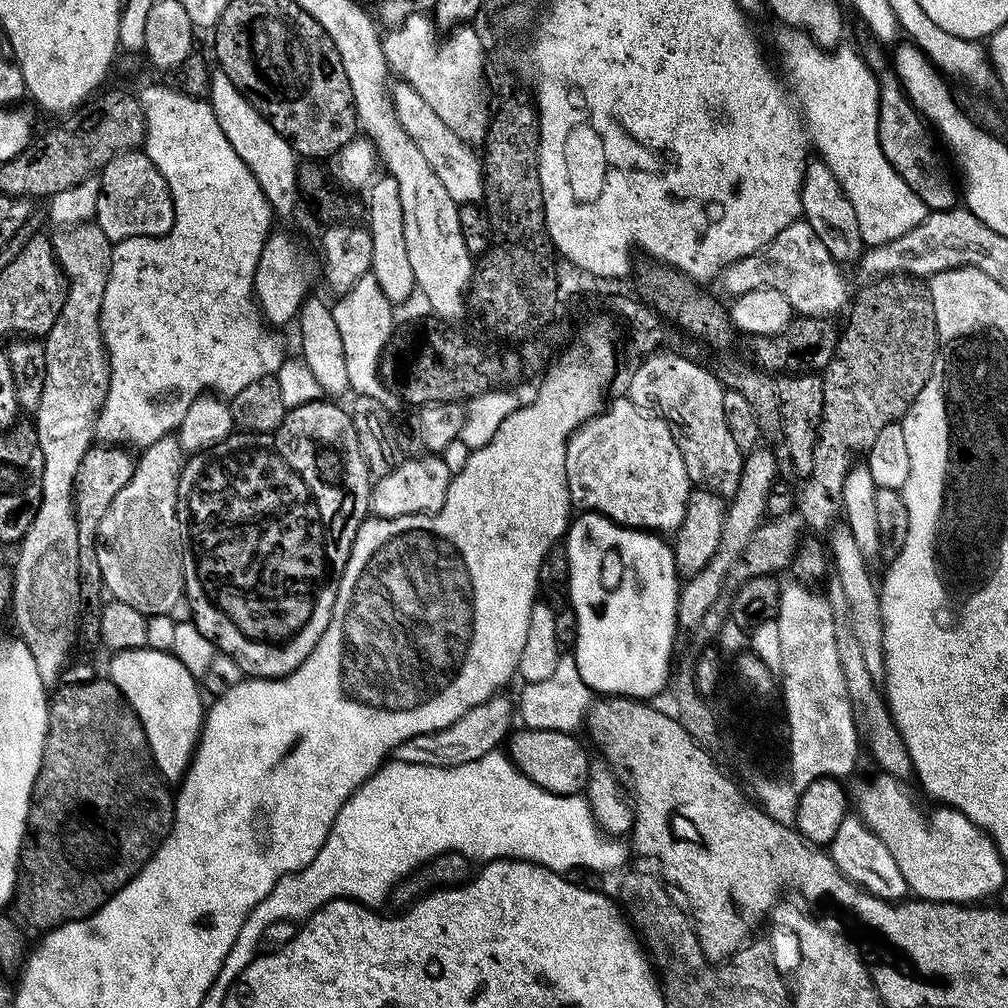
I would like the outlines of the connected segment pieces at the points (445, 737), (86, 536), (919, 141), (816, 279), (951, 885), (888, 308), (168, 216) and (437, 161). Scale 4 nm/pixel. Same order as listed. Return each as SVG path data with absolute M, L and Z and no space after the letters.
M504 694L492 696L484 703L472 707L469 711L458 718L450 726L440 731L427 732L424 735L415 735L414 738L400 743L393 752L393 759L404 762L414 762L415 765L432 765L439 768L451 768L454 765L465 765L466 762L477 761L478 758L495 751L506 739L511 731L511 722L514 722L514 704L504 697Z
M107 442L93 443L91 448L82 454L82 462L78 462L78 474L74 485L76 502L76 521L80 535L80 583L85 589L100 588L103 585L102 570L99 569L96 557L96 531L106 510L117 497L121 485L130 482L135 472L137 457L128 453L129 449Z
M880 46L872 47L876 48L865 50L864 60L868 63L869 70L876 75L874 84L880 90L878 130L882 152L887 161L894 166L895 172L906 182L910 190L917 194L929 211L945 212L957 207L960 194L939 152L932 148L933 133L929 130L924 118L908 101L908 96L904 93L904 88L896 76L895 67L890 66L889 57L888 60L884 57L885 49Z
M796 221L782 230L771 242L754 255L735 260L720 272L716 279L731 297L741 296L750 290L772 289L790 302L795 313L804 316L831 317L847 305L846 278L841 265L830 257L818 234L808 223Z
M890 775L877 776L877 780L868 780L857 786L856 796L854 792L854 812L894 856L894 862L898 862L898 870L902 870L902 878L906 878L908 891L913 897L971 905L973 902L987 901L984 900L987 896L994 895L1003 886L1005 860L996 849L995 842L979 826L970 822L966 814L947 806L936 806L932 817L925 820L919 806L908 793L907 783Z
M894 275L894 276L881 276L877 279L873 279L871 283L868 285L869 288L864 288L861 290L860 293L856 296L856 301L854 299L851 301L850 309L852 308L852 313L848 316L848 329L845 327L843 331L840 333L840 341L838 342L838 346L836 347L836 353L834 354L834 358L832 361L829 362L828 367L823 369L822 372L822 379L824 382L824 397L822 398L822 414L820 415L820 428L816 431L816 441L814 442L814 458L812 459L811 469L806 474L807 482L802 490L802 494L800 496L800 504L798 506L800 510L800 516L803 520L803 522L810 528L814 530L824 530L827 531L836 521L837 518L841 515L841 512L843 511L843 500L842 500L842 488L845 485L846 482L846 474L848 471L851 470L853 463L854 463L854 457L852 455L855 454L855 452L860 452L860 454L867 453L868 448L870 446L874 446L874 438L878 438L878 434L881 430L883 430L884 427L890 426L891 424L903 421L904 415L907 414L907 412L910 410L910 406L912 403L916 401L918 398L918 394L922 394L922 386L926 386L926 382L930 378L930 374L934 370L934 358L936 357L936 348L938 345L940 345L940 336L936 332L936 319L934 318L934 306L932 305L932 293L929 291L927 287L924 288L919 279L913 278L909 275Z
M132 149L116 155L101 169L95 223L115 244L132 237L164 236L173 228L174 208L169 186L148 154Z
M401 80L393 82L395 82L393 86L392 83L390 86L393 112L403 122L404 130L423 153L430 168L434 170L440 183L447 189L450 198L458 205L481 203L486 189L483 161L479 153L471 145L462 142L412 86Z

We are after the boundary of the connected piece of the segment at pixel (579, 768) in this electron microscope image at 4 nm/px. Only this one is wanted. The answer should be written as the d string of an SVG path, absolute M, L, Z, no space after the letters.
M533 728L519 731L513 731L506 744L507 755L512 757L516 769L526 774L530 782L534 782L542 790L553 792L555 796L575 796L583 793L584 784L588 780L590 752L575 740L577 737L573 733Z

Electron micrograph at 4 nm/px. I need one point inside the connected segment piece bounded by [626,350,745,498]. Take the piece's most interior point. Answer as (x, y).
(683, 394)

